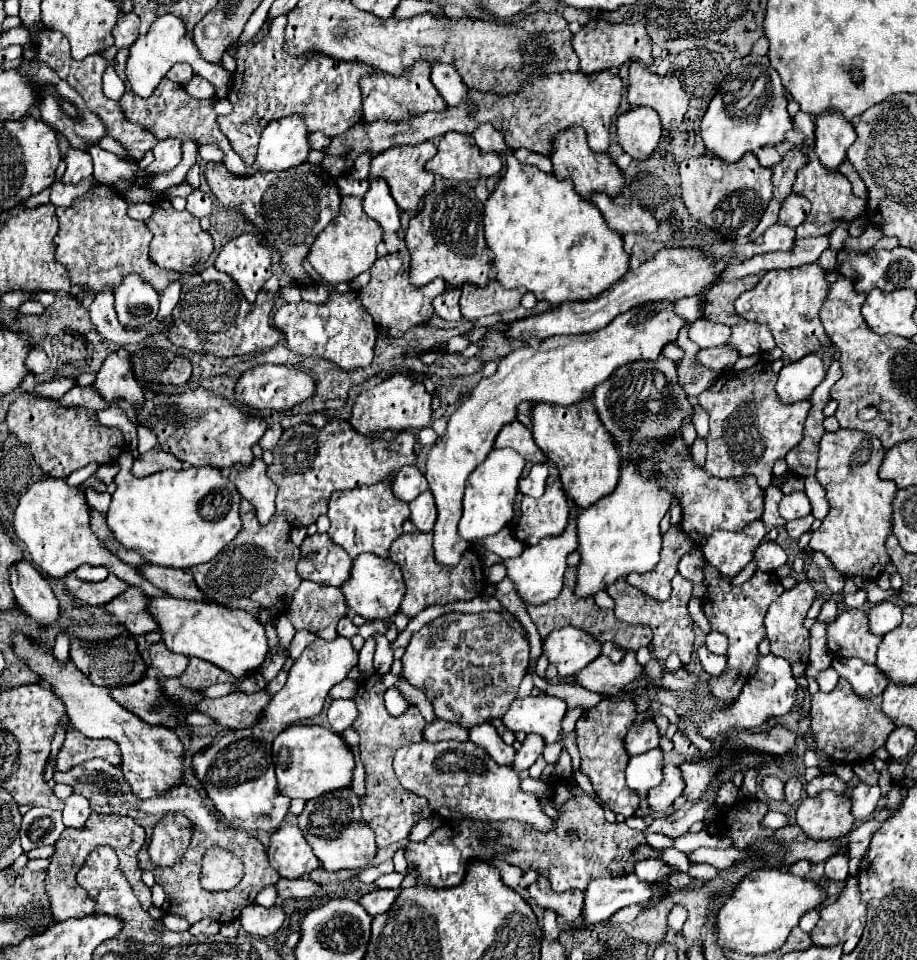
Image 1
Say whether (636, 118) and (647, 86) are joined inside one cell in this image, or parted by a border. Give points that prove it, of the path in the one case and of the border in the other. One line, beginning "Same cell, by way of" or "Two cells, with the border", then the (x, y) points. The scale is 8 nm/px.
Two cells, with the border (631, 108), (645, 106), (657, 111), (660, 117), (662, 130)

